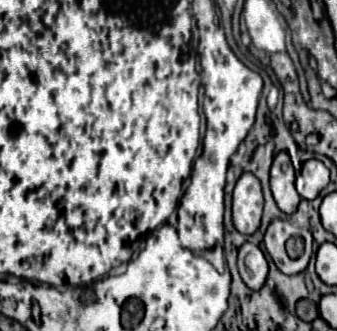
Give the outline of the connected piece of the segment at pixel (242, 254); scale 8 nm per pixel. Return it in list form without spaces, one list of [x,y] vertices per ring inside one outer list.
[[[252,242],[242,244],[242,248],[238,252],[238,270],[248,288],[252,288],[252,290],[262,288],[266,274],[268,274],[268,262],[256,244],[252,244]]]

